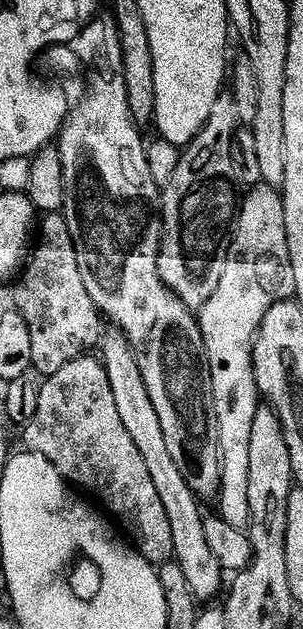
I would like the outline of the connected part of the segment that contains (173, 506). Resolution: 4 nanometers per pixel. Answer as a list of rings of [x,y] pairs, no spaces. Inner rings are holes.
[[[115,325],[108,326],[100,334],[97,355],[109,377],[109,389],[113,389],[113,405],[117,405],[117,417],[121,417],[121,425],[125,425],[133,445],[137,445],[137,453],[141,453],[144,458],[145,466],[149,468],[149,477],[153,477],[153,486],[157,488],[157,497],[161,497],[165,517],[169,517],[169,533],[173,533],[173,561],[181,565],[181,571],[185,573],[185,585],[189,585],[189,593],[193,593],[196,601],[214,600],[211,598],[218,593],[219,586],[220,591],[224,586],[225,572],[217,557],[213,557],[213,549],[209,549],[205,542],[205,515],[204,512],[199,512],[200,500],[189,489],[182,469],[177,461],[173,461],[173,456],[165,445],[165,433],[161,433],[157,409],[153,409],[153,401],[149,401],[145,377],[141,377],[141,369],[137,369],[137,357],[133,357],[133,349],[125,332]]]

